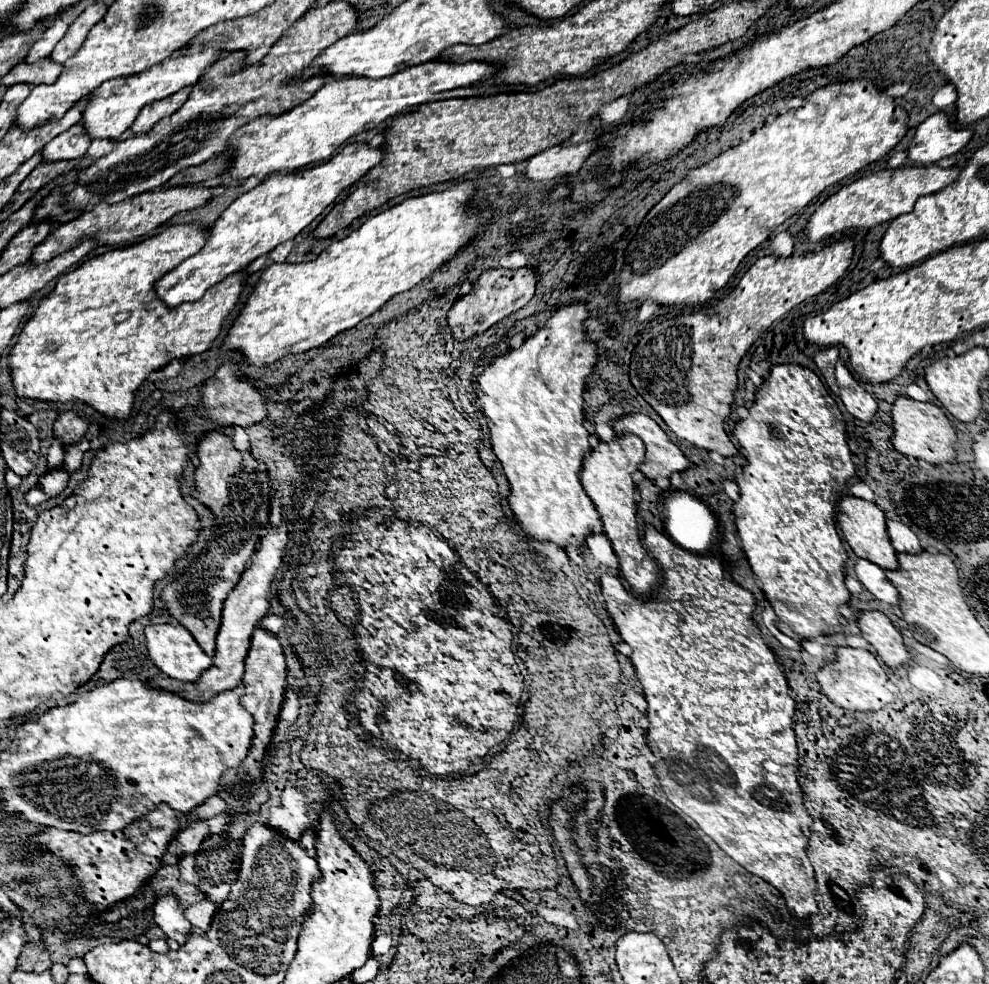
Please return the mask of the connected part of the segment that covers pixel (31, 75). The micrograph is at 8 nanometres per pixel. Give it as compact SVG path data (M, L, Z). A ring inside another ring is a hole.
M41 58L39 62L33 62L33 64L21 62L5 74L3 84L5 86L13 86L13 84L19 84L19 82L25 82L25 84L53 84L59 78L61 70L63 70L63 64L51 62L51 58Z

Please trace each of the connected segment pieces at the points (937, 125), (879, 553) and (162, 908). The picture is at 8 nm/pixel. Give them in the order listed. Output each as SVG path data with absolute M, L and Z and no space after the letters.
M937 112L917 126L917 132L907 148L907 160L917 166L935 164L959 152L971 138L971 130L953 130L943 112Z
M843 496L839 502L839 512L837 512L837 524L839 530L845 538L845 542L849 544L849 548L859 556L865 558L869 562L875 562L877 566L885 568L885 570L897 570L899 562L897 562L897 552L889 542L887 530L885 530L885 514L867 500L855 498L855 496Z
M163 896L153 906L153 914L155 914L157 926L165 932L165 936L173 938L179 946L183 946L191 932L191 924L183 916L183 910L177 906L177 900L173 896Z

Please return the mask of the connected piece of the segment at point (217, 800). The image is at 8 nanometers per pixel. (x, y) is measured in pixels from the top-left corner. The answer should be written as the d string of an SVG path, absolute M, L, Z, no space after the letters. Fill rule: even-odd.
M215 794L215 796L207 798L203 804L199 804L191 814L187 814L187 820L191 820L191 816L195 816L195 814L199 814L201 818L211 818L211 816L215 816L219 812L225 812L225 810L227 810L225 800L219 794Z

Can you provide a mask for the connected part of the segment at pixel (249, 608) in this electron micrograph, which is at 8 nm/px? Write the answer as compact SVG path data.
M281 518L281 524L275 526L275 528L269 528L269 532L261 538L257 550L255 550L253 556L251 556L251 566L245 568L245 572L241 574L241 580L233 586L233 590L227 594L227 598L225 598L225 602L223 602L221 626L219 626L219 632L217 632L217 650L215 650L211 668L205 670L205 672L201 674L201 678L199 678L195 684L189 684L189 686L187 686L187 682L171 680L171 678L165 676L165 674L159 674L159 676L155 676L153 680L149 680L151 686L167 688L167 690L171 690L171 692L181 694L181 696L187 698L187 700L197 700L197 702L201 702L201 700L211 698L211 696L217 694L217 692L235 688L235 686L241 682L241 676L243 676L243 660L245 660L247 650L249 650L251 634L253 634L253 630L259 626L263 614L269 612L269 588L271 588L271 580L273 580L277 568L281 566L281 558L283 558L285 544L287 544L287 520Z

